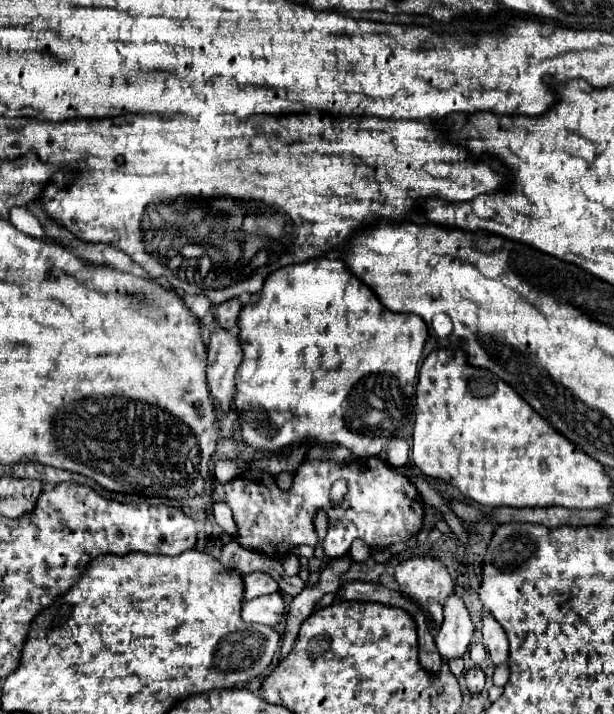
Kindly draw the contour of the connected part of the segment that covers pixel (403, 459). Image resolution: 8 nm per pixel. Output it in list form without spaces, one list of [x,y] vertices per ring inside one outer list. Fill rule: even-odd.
[[[392,439],[384,447],[384,453],[386,453],[390,465],[394,465],[394,467],[406,467],[408,465],[408,443],[404,439]]]

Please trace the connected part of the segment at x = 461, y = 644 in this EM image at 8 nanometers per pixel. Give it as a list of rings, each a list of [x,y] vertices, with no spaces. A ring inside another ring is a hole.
[[[452,593],[444,603],[444,623],[436,633],[436,647],[444,659],[462,657],[472,641],[474,623],[460,595]]]

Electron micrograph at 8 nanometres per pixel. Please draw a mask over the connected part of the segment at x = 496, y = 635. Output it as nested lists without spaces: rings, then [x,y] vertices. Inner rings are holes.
[[[484,615],[482,619],[482,635],[484,635],[486,651],[494,667],[506,663],[508,661],[508,639],[506,639],[504,629],[490,615]]]

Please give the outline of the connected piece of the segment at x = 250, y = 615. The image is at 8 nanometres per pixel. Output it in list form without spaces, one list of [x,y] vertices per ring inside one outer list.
[[[280,593],[264,595],[252,601],[244,601],[242,605],[242,619],[248,623],[260,623],[276,627],[286,613],[286,605]]]

